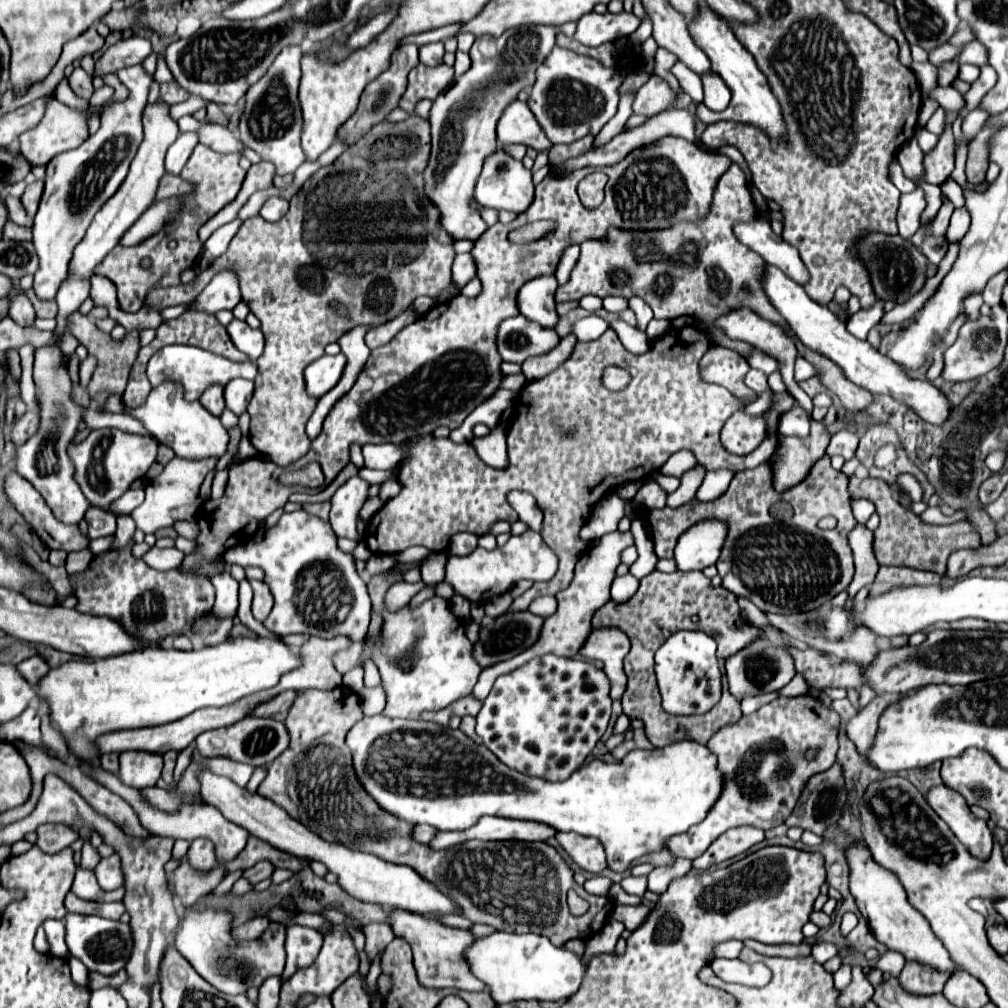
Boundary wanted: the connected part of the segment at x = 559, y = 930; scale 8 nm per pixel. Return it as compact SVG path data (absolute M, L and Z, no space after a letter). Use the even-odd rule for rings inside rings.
M343 686L333 688L329 692L321 690L305 690L301 696L297 696L295 704L291 706L291 712L285 720L285 726L289 730L289 746L273 760L269 766L267 778L259 784L257 792L275 804L279 804L293 820L305 822L307 828L321 828L321 838L329 842L337 842L343 846L349 846L359 852L375 854L385 862L393 864L407 864L411 866L421 878L431 882L437 890L445 892L457 906L461 908L461 916L471 920L473 924L487 924L493 926L499 932L515 932L515 934L541 934L549 938L553 946L563 946L571 938L591 938L603 928L603 914L611 914L613 900L607 896L593 896L585 892L585 888L573 884L573 872L567 866L567 862L561 858L561 854L545 844L545 842L515 842L515 840L503 840L503 842L481 842L481 840L469 840L465 844L447 848L447 850L433 850L429 844L421 844L413 840L413 824L389 814L383 810L361 786L355 768L351 752L345 744L347 730L363 718L363 712L359 708L359 698L345 690ZM567 886L575 886L577 894L591 904L589 912L583 916L571 916L567 906Z

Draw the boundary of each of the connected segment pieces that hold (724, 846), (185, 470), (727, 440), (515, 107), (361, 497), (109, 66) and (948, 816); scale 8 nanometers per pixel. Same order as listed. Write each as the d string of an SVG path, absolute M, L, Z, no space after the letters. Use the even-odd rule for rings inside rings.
M741 826L741 828L727 830L725 834L715 838L711 842L711 846L699 858L693 860L693 868L695 870L707 870L711 866L717 866L725 860L731 860L731 858L743 854L753 844L763 842L763 838L765 838L765 834L757 828L751 828L751 826Z
M173 458L165 466L163 474L159 474L145 486L145 494L147 494L145 502L131 512L131 518L135 520L137 528L143 530L145 534L155 534L159 528L169 528L179 520L187 520L187 522L197 520L197 512L203 504L199 500L199 488L201 488L201 482L205 480L207 472L213 470L215 464L217 464L217 458L209 458L209 460Z
M743 410L733 414L721 430L721 444L735 456L745 456L765 440L763 414L747 416Z
M511 102L497 124L497 142L503 146L524 144L535 150L551 148L551 142L543 136L541 126L533 118L533 112L525 102Z
M353 476L351 480L347 480L331 498L331 526L335 530L337 536L345 536L359 542L359 534L357 532L357 516L361 506L365 504L365 500L369 498L369 482L365 482L359 476Z
M131 36L127 40L119 40L99 56L99 60L95 62L93 78L101 78L105 74L117 74L123 68L141 64L149 54L151 54L151 42L143 36Z
M945 784L933 786L927 792L929 806L949 824L953 834L961 840L961 844L979 860L987 860L993 850L991 830L987 822L979 820L967 806L965 798L951 790Z

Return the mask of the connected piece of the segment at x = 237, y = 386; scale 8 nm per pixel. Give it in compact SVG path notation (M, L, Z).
M235 378L233 382L229 382L223 390L223 398L225 398L225 406L233 412L233 414L243 414L247 410L249 398L253 394L253 382L245 380L245 378Z

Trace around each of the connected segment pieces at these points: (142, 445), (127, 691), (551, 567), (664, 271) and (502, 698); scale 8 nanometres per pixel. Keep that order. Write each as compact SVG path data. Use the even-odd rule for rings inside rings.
M103 428L103 430L93 430L79 444L71 442L67 448L67 454L75 468L73 478L79 484L85 498L93 506L111 512L109 510L111 504L117 498L121 498L137 478L143 478L147 474L149 466L157 458L157 446L159 446L159 442L155 438L127 434L117 428Z
M233 638L191 652L149 646L105 660L69 660L41 678L37 694L49 704L51 724L61 730L71 754L93 764L99 760L93 742L103 734L167 724L199 708L233 704L243 696L273 688L281 674L299 664L299 656L273 638Z
M527 530L519 536L511 536L509 542L501 548L487 552L485 548L473 550L469 556L449 556L445 568L445 582L449 582L457 594L467 598L469 602L487 602L499 594L505 594L519 580L551 580L557 572L557 556L545 546L541 534L535 530Z
M733 164L717 184L713 206L705 220L697 224L679 222L673 226L673 230L659 230L657 234L609 230L609 242L583 242L579 262L571 272L569 282L557 290L555 298L557 302L579 302L587 294L595 294L599 298L639 296L651 306L655 318L663 320L691 316L695 320L713 322L731 310L749 308L757 316L781 326L789 336L793 336L799 356L815 366L815 376L819 376L821 384L841 400L847 412L865 410L873 402L873 394L849 382L833 360L807 348L769 302L763 290L765 260L749 252L749 248L743 246L733 234L735 222L751 222L757 216L757 206L751 198L747 178L743 170Z
M545 654L495 680L477 714L477 734L509 768L559 782L591 754L611 716L609 678L601 668L577 658Z

